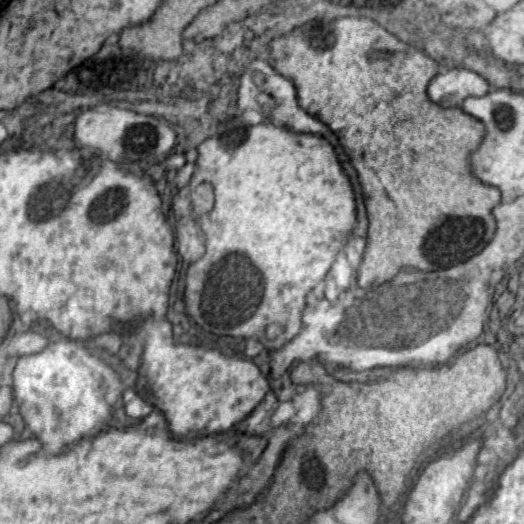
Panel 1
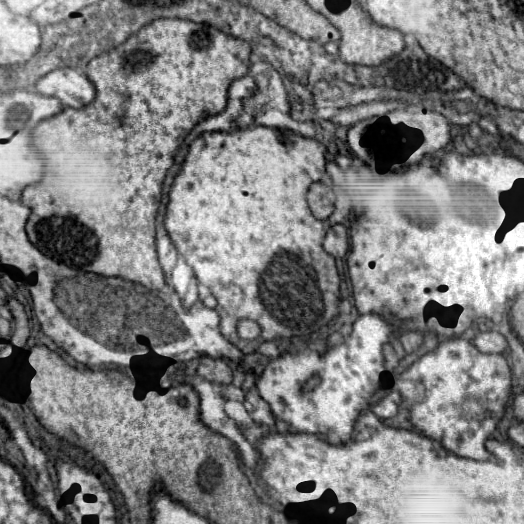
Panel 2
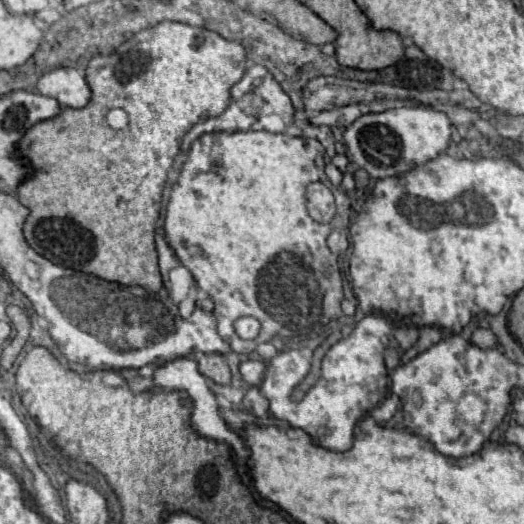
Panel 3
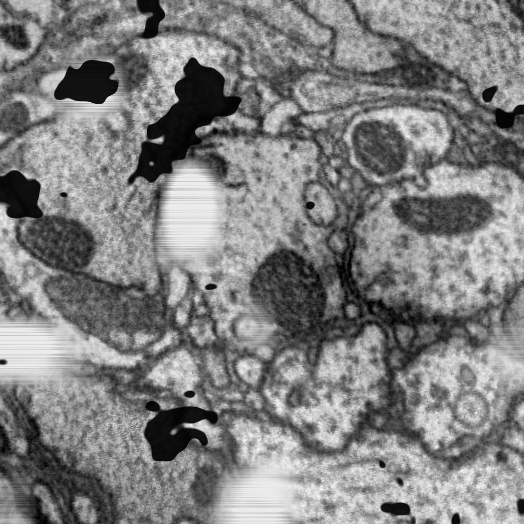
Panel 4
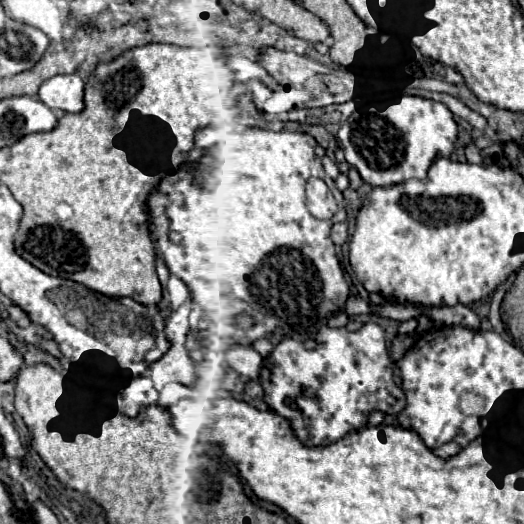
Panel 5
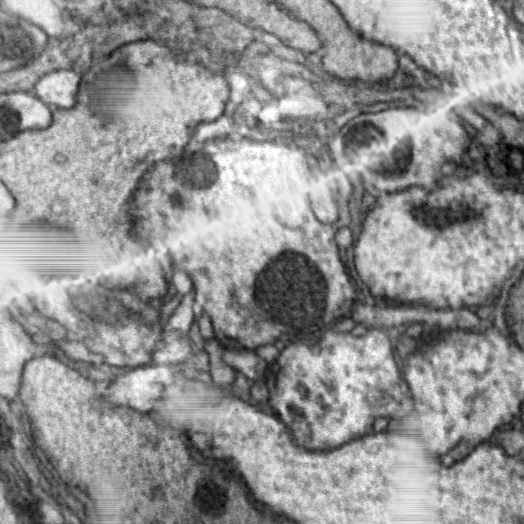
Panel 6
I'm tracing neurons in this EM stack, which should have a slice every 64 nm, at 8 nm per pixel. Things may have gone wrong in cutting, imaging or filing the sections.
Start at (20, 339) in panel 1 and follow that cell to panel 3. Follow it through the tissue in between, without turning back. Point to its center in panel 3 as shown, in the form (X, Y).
(485, 339)

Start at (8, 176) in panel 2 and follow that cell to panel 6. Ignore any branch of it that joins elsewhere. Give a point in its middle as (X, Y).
(5, 116)

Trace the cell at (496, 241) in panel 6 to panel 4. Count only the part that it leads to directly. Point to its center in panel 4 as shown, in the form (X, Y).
(446, 251)

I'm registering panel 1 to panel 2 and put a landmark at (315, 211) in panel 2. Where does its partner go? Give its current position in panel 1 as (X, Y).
(208, 211)

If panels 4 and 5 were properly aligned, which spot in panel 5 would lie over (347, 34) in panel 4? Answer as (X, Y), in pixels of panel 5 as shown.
(347, 27)

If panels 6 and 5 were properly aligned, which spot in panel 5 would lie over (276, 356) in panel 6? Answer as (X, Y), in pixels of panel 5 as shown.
(271, 351)

